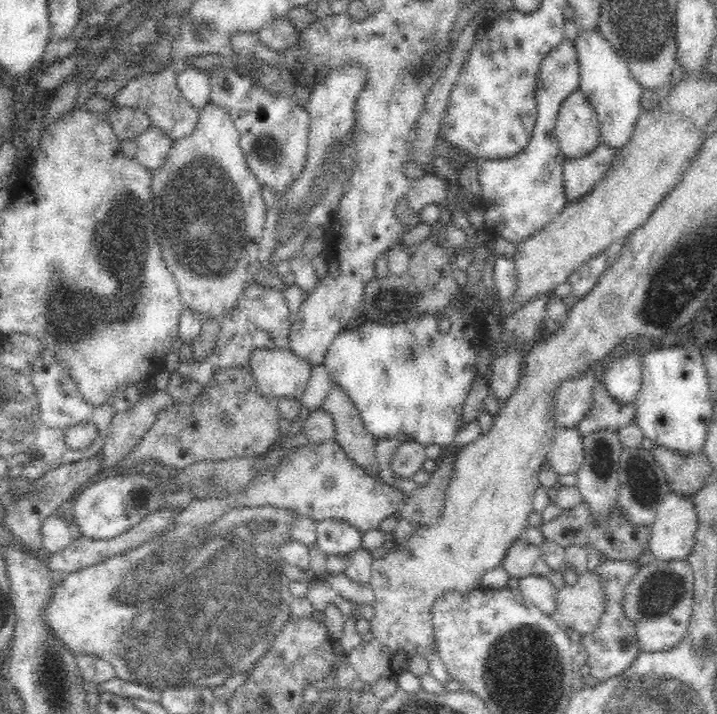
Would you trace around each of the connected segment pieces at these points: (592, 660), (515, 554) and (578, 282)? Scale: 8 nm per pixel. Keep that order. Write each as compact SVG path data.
M608 560L604 566L600 566L596 572L600 576L600 582L604 584L604 596L606 596L606 604L604 604L604 612L602 618L598 622L598 626L592 632L586 632L580 636L580 644L576 644L576 652L584 652L586 658L580 660L582 662L582 670L584 674L590 674L594 678L598 678L598 682L608 680L616 674L622 674L640 654L640 638L636 634L636 622L632 618L628 618L624 614L622 608L622 600L624 600L624 586L640 574L644 566L636 564L636 562L624 562L624 560Z
M520 536L512 548L508 548L508 556L500 566L510 578L526 578L526 576L550 576L556 574L546 566L542 550L526 536Z
M604 248L602 252L598 252L596 256L588 258L588 262L584 262L580 268L576 268L570 274L568 284L572 286L572 294L578 298L578 302L584 300L584 296L596 286L598 278L602 276L602 272L606 268L604 264L608 264L608 258L606 258L608 252L610 252L610 248Z

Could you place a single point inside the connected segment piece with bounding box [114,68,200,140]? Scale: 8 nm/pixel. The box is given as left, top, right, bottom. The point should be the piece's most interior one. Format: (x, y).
(157, 95)

